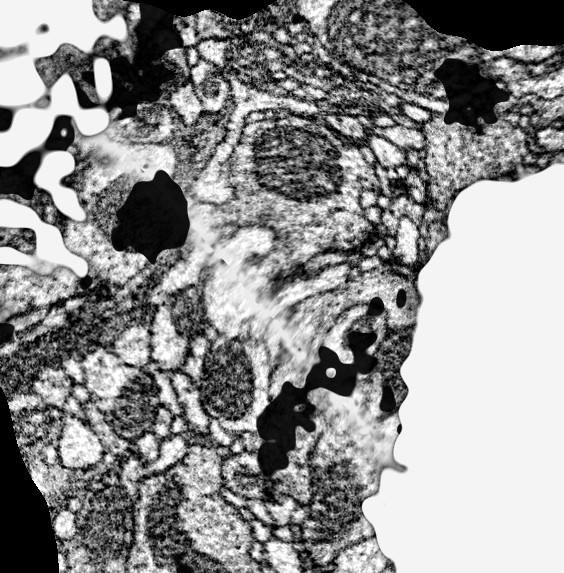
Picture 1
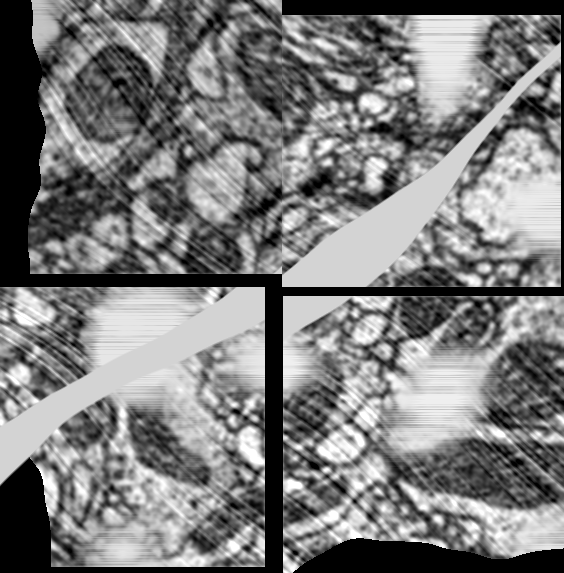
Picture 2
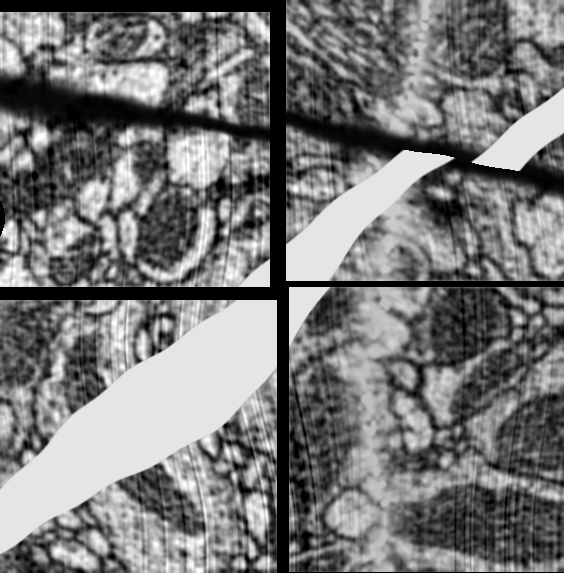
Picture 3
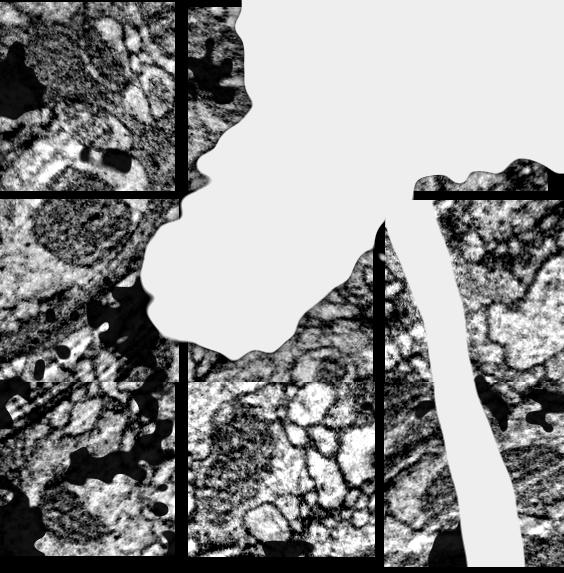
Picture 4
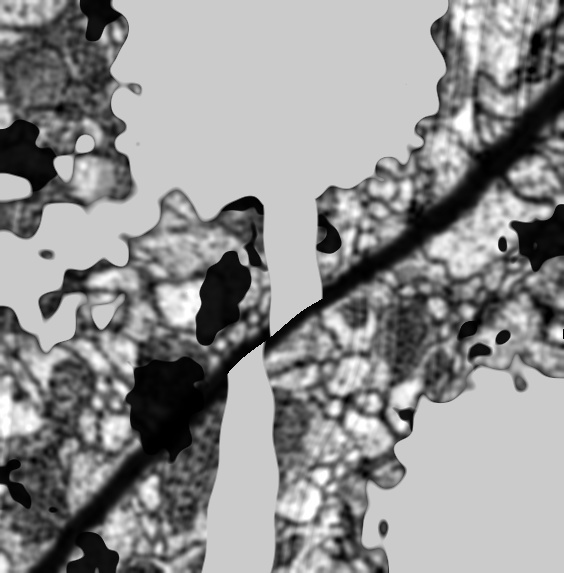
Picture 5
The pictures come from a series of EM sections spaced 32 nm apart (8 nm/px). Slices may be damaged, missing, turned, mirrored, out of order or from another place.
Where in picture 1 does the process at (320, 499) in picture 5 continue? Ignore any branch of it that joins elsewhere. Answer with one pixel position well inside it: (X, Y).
(367, 560)

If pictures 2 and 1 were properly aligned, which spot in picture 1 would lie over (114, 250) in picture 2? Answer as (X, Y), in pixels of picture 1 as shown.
(130, 370)

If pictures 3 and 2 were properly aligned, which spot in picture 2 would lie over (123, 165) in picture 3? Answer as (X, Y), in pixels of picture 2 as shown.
(139, 206)

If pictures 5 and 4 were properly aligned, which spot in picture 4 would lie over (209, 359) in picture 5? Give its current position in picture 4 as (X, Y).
(172, 352)

